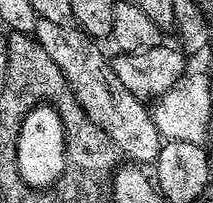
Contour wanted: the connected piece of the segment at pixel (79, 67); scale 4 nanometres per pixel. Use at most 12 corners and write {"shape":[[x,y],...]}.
{"shape":[[37,19],[34,35],[117,153],[155,165],[162,143],[101,45]]}

